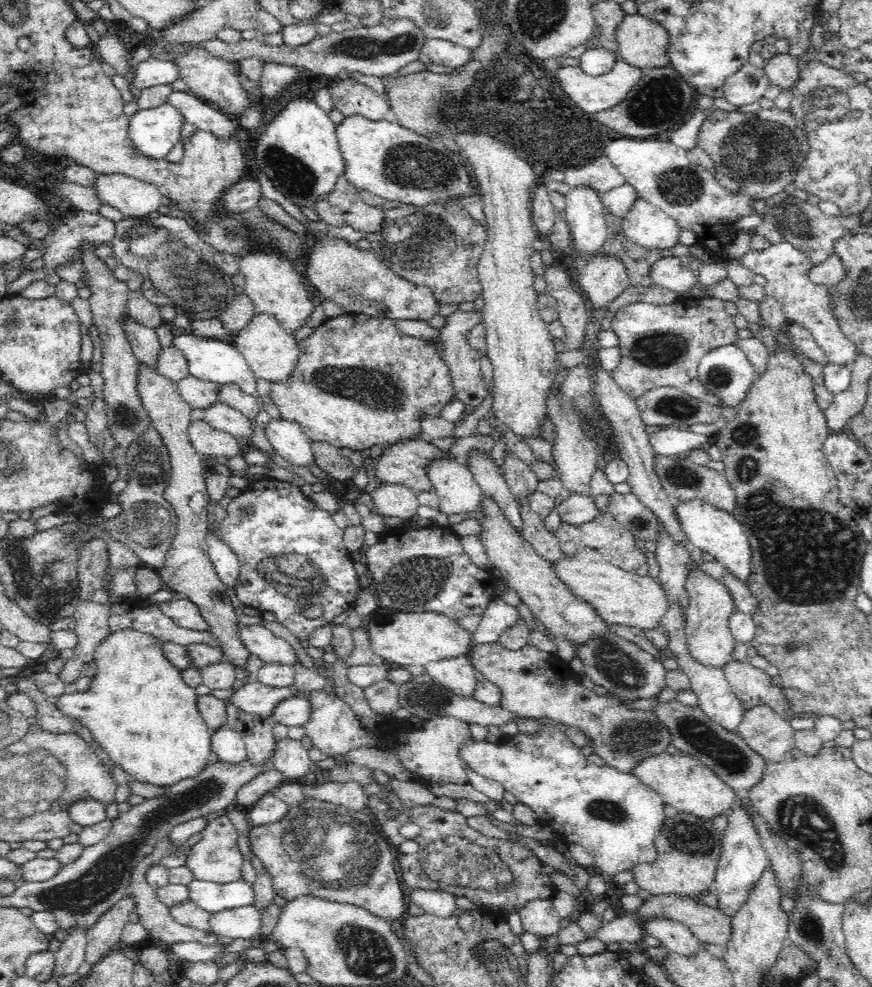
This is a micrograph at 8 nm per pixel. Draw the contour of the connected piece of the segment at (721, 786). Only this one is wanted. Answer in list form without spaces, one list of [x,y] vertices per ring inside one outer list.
[[[662,752],[661,755],[642,760],[631,774],[656,791],[665,805],[696,815],[700,819],[713,820],[718,814],[728,814],[734,806],[735,790],[692,755]]]

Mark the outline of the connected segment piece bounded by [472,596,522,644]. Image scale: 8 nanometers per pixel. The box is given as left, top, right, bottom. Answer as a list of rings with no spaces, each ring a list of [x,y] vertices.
[[[496,596],[483,610],[480,624],[472,633],[474,643],[492,644],[497,642],[510,626],[518,624],[520,620],[522,618],[517,607],[506,604],[501,597]]]

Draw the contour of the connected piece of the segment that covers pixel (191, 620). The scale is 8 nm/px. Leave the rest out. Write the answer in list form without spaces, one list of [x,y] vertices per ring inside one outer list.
[[[182,596],[174,597],[170,601],[158,604],[161,611],[168,616],[177,626],[206,632],[209,625],[206,623],[196,604]]]

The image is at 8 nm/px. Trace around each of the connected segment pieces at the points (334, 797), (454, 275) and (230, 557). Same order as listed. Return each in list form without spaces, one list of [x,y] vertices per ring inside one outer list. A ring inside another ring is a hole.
[[[331,780],[315,787],[312,787],[312,784],[302,783],[301,789],[306,797],[346,807],[350,811],[362,811],[367,806],[368,796],[364,793],[363,786],[353,782]]]
[[[428,204],[422,208],[402,206],[384,209],[385,220],[378,232],[366,238],[374,254],[401,278],[434,292],[444,304],[477,302],[483,287],[477,264],[487,239],[486,229],[456,204]]]
[[[208,531],[207,536],[207,549],[214,570],[226,588],[235,590],[236,586],[240,584],[238,555],[222,539],[214,538],[214,532]]]

